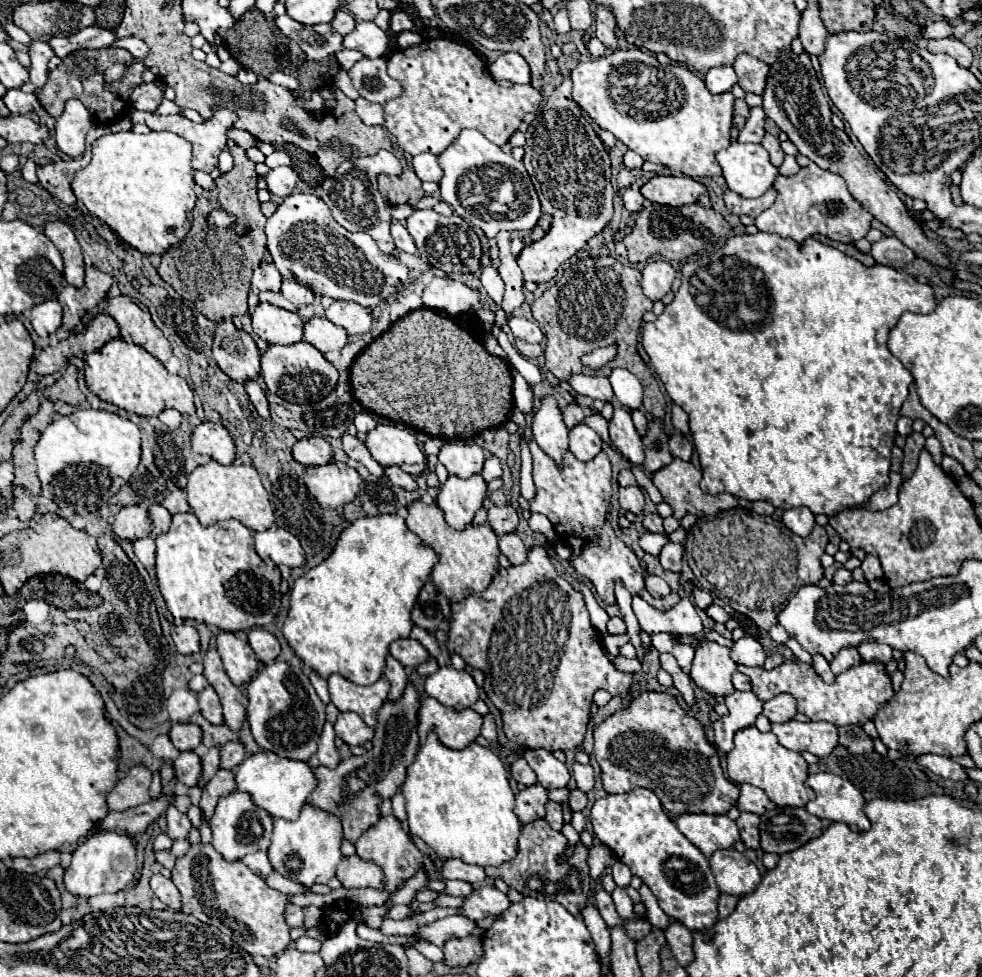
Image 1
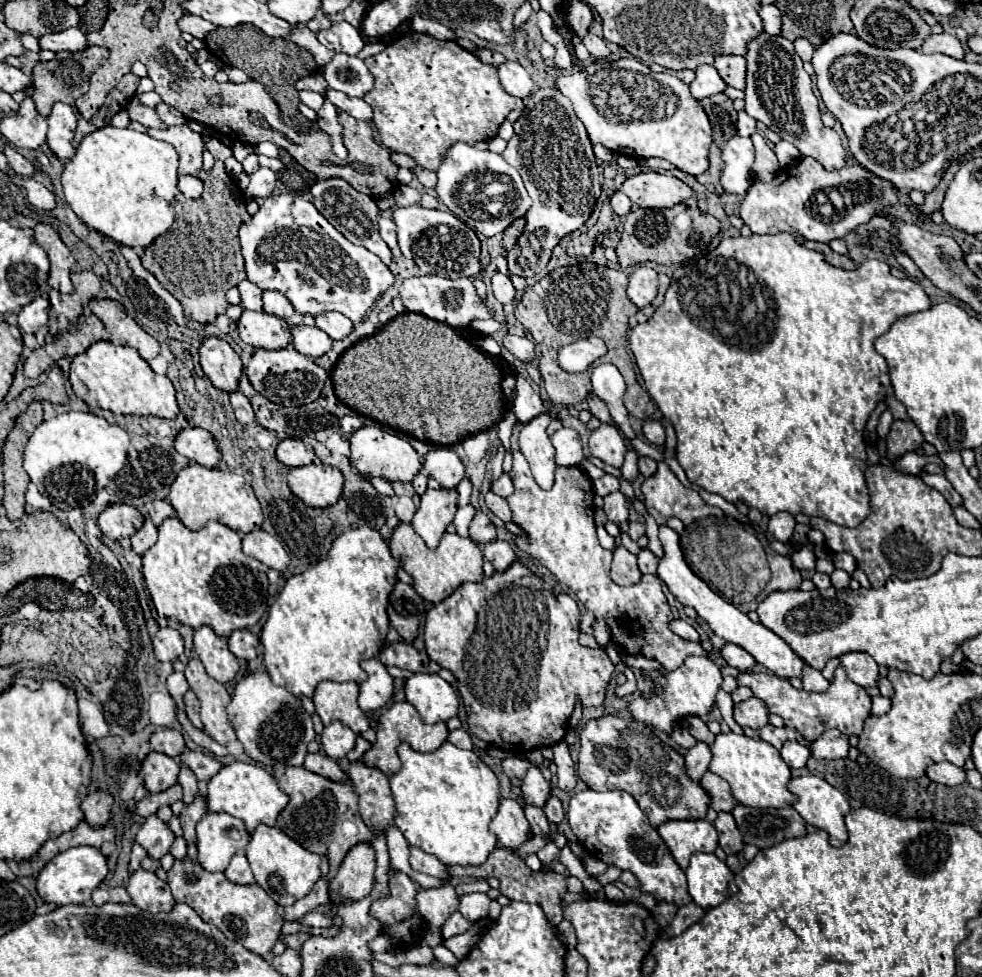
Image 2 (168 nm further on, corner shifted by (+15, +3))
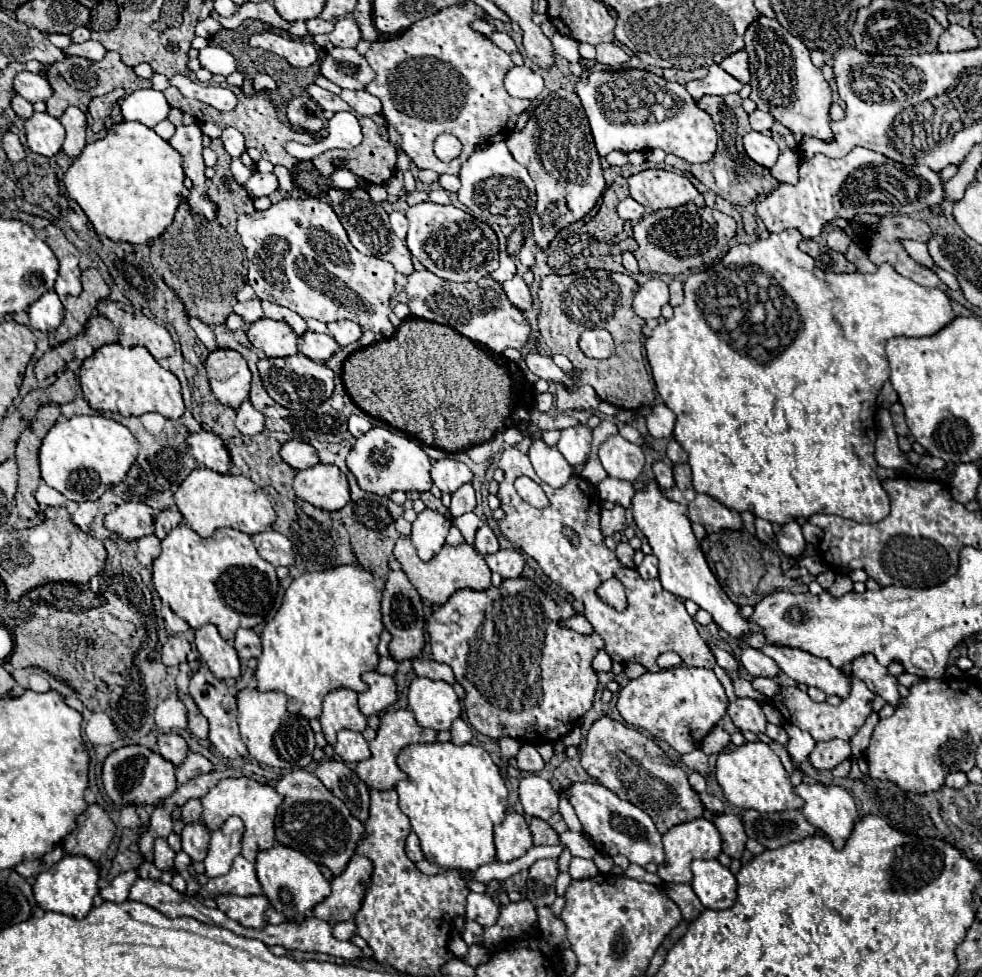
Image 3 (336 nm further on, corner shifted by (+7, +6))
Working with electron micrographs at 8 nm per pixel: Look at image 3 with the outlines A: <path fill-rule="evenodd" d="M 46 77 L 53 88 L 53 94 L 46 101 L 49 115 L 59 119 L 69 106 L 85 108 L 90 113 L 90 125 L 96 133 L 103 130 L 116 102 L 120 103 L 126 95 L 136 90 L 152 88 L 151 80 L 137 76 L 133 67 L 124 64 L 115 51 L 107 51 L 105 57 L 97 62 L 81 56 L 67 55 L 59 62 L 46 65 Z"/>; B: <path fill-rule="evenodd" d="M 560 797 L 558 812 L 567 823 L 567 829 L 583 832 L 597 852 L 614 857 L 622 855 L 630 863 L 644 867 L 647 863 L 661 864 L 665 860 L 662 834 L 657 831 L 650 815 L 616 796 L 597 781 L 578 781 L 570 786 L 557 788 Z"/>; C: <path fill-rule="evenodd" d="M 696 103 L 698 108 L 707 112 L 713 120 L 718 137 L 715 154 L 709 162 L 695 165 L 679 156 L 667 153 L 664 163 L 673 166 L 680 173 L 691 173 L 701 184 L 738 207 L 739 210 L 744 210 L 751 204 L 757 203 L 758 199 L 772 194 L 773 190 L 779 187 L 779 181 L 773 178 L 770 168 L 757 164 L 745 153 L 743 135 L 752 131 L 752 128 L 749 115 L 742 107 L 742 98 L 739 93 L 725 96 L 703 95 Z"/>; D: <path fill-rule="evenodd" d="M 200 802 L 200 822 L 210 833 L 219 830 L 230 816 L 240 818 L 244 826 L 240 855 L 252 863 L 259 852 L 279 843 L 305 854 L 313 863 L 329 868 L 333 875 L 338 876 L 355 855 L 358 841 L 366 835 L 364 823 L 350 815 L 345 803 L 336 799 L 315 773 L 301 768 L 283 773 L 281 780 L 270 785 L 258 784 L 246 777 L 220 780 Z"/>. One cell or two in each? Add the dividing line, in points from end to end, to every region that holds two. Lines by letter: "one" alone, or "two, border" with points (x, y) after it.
A: two, border (126, 94), (120, 88), (112, 89), (103, 95), (93, 97), (88, 102), (86, 108)
B: two, border (560, 797), (563, 796), (573, 808), (582, 831)
C: one
D: two, border (273, 784), (273, 788), (281, 797), (277, 814), (273, 821), (273, 834), (276, 842)

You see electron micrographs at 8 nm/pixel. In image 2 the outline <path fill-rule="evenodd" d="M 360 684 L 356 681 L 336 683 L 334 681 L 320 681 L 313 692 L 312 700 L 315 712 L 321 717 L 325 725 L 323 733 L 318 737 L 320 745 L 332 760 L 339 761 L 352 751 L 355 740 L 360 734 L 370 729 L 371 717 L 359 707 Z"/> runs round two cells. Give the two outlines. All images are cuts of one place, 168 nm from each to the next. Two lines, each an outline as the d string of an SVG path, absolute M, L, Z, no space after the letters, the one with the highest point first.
M320 681L313 692L315 712L325 726L337 720L360 735L370 729L371 717L359 707L360 684L356 681L336 683Z
M333 721L324 727L323 733L318 737L320 745L332 760L339 761L352 751L358 734L353 732L341 721Z

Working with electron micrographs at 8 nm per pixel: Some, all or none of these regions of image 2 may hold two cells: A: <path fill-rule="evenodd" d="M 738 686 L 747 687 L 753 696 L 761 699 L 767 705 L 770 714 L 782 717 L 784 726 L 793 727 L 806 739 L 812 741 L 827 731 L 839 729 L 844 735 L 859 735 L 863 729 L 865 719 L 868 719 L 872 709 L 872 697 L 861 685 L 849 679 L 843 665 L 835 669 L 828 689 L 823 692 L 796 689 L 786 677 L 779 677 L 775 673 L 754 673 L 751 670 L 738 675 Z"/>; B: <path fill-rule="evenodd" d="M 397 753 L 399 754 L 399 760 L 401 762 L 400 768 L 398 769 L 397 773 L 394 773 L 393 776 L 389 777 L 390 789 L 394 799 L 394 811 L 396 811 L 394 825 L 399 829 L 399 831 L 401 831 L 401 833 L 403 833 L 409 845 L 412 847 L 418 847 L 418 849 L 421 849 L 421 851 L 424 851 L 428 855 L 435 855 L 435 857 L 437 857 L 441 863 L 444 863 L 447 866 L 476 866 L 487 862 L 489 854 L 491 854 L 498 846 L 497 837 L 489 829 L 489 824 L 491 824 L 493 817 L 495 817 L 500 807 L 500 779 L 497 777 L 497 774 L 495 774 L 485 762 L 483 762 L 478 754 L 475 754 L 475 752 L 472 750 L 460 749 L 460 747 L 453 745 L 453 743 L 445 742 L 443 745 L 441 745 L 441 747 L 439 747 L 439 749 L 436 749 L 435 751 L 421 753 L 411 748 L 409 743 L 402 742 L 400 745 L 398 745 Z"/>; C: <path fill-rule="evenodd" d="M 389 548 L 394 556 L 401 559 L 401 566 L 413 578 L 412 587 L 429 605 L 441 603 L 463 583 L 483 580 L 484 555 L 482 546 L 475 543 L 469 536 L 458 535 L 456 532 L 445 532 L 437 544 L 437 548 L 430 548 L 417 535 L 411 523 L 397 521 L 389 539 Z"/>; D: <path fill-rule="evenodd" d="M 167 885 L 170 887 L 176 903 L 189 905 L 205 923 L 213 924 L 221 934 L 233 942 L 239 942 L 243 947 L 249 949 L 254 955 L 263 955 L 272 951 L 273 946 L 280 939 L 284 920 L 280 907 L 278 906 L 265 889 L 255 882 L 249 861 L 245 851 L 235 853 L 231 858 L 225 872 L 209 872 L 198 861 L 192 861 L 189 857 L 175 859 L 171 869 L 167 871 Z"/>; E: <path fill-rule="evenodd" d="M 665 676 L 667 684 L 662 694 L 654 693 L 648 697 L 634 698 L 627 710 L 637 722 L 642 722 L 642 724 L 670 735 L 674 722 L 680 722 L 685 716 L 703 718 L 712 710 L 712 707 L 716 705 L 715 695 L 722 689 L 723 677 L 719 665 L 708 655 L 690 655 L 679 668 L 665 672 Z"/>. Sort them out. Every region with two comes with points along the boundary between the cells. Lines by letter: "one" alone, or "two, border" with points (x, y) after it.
A: one
B: one
C: one
D: two, border (225, 872), (224, 874), (233, 882), (241, 884), (255, 882)
E: one

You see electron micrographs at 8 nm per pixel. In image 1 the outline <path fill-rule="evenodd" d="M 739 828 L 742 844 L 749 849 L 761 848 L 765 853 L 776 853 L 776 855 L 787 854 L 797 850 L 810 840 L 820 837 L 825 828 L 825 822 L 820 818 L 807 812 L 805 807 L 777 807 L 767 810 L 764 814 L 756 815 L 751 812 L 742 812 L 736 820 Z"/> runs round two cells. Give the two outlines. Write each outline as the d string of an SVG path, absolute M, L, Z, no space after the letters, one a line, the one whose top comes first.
M777 807L760 815L760 848L765 853L787 854L820 837L825 822L805 807Z
M742 812L736 820L736 825L739 828L739 840L741 840L746 849L758 850L760 848L760 815Z

